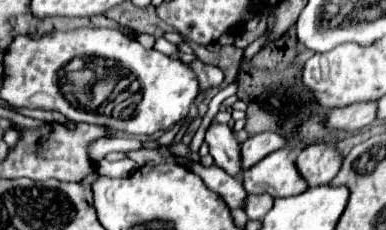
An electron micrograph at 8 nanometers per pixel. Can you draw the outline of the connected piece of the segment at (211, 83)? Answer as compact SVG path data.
M198 58L192 60L188 66L192 68L192 72L196 72L196 78L198 78L198 84L200 84L200 92L206 92L208 88L216 88L224 80L224 74L222 74L222 70L218 66L204 64Z

